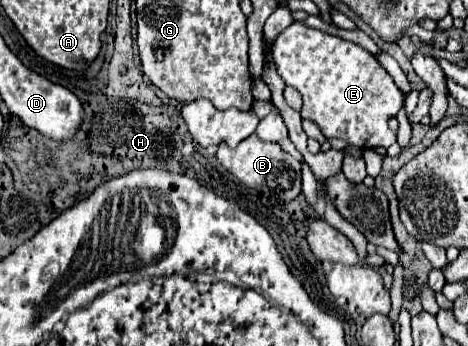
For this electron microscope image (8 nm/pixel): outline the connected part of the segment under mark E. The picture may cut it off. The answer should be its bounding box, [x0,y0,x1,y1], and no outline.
[272,22,404,148]

